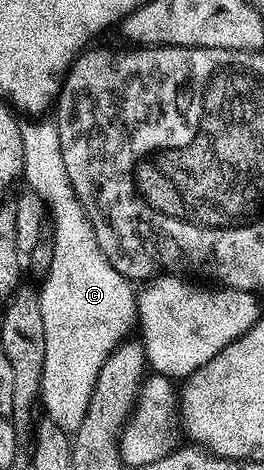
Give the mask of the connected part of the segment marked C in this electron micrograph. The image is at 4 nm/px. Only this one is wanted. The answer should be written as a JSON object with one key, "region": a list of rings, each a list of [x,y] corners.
{"region":[[[22,124],[23,181],[32,192],[43,199],[51,218],[51,234],[54,241],[49,273],[40,286],[43,311],[43,383],[41,400],[44,416],[66,431],[72,431],[83,423],[83,415],[89,406],[99,371],[114,349],[134,332],[137,319],[137,299],[134,286],[119,275],[115,267],[103,255],[87,219],[87,211],[79,203],[67,179],[67,166],[63,164],[63,147],[59,143],[56,124]]]}

